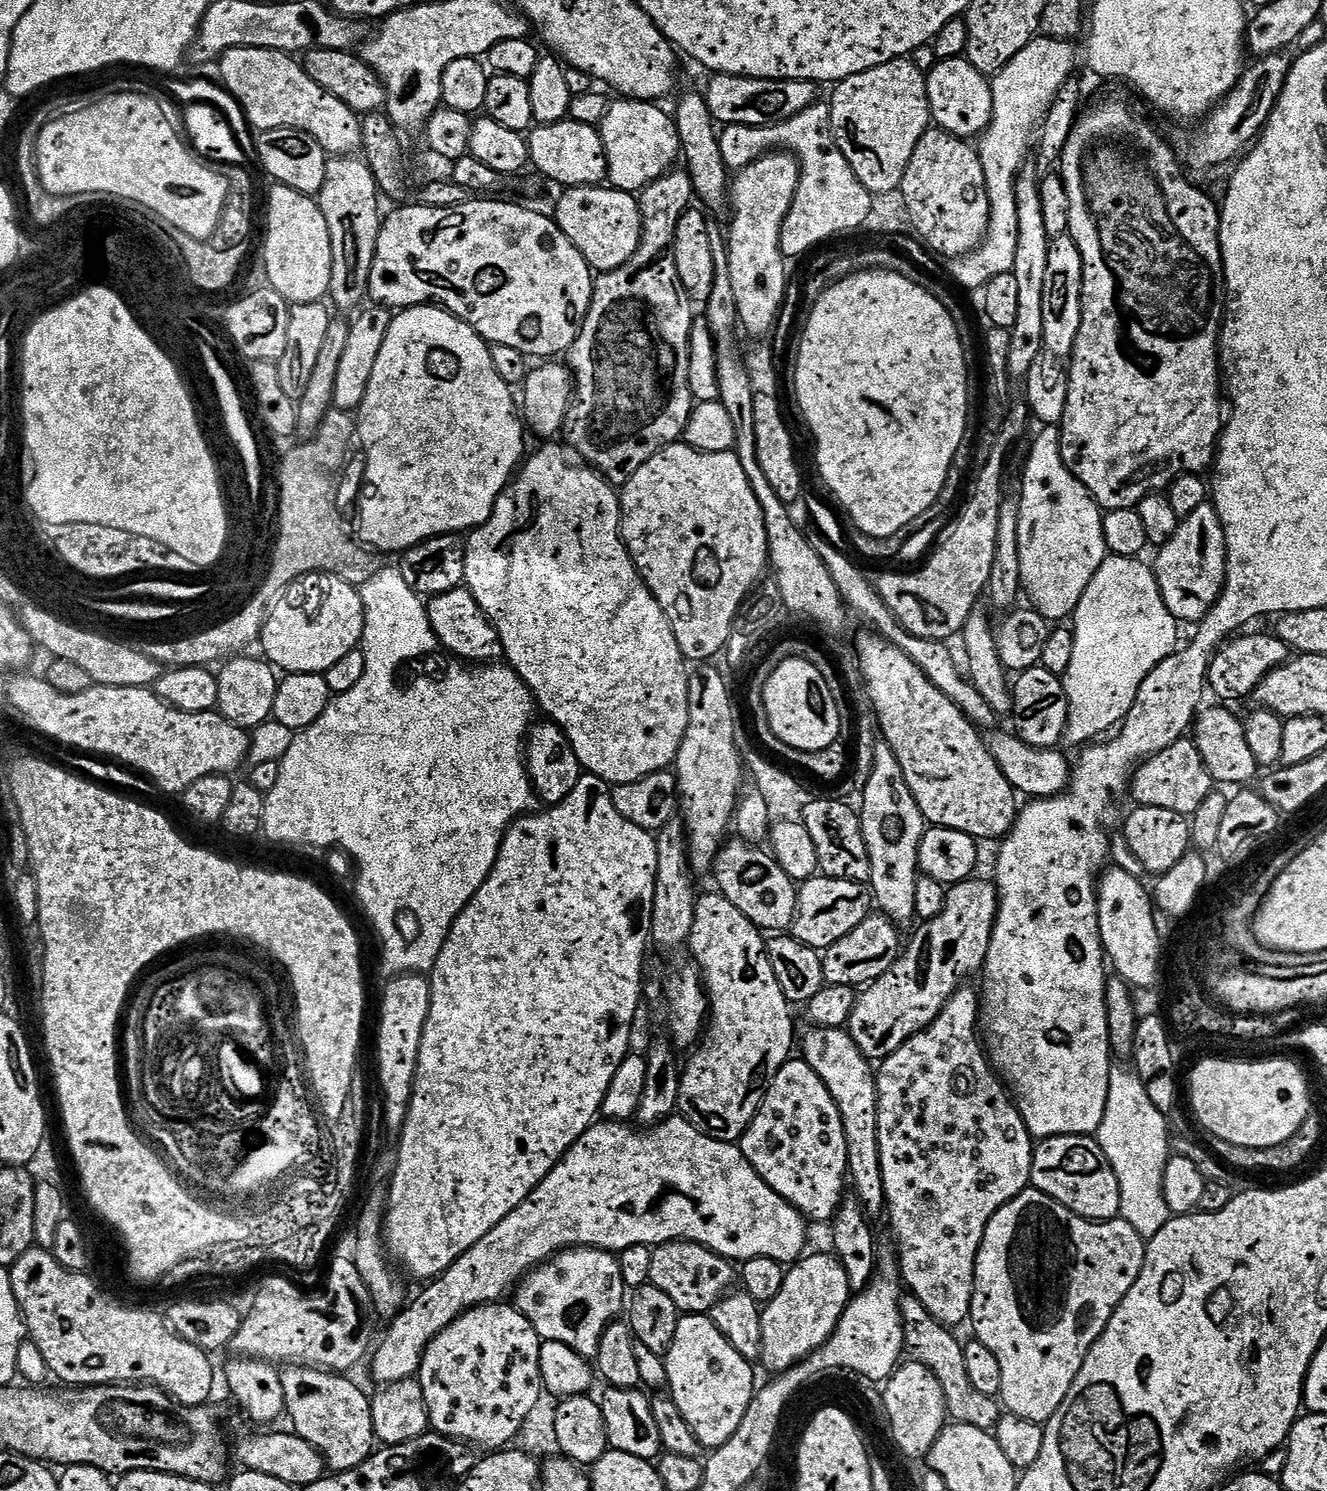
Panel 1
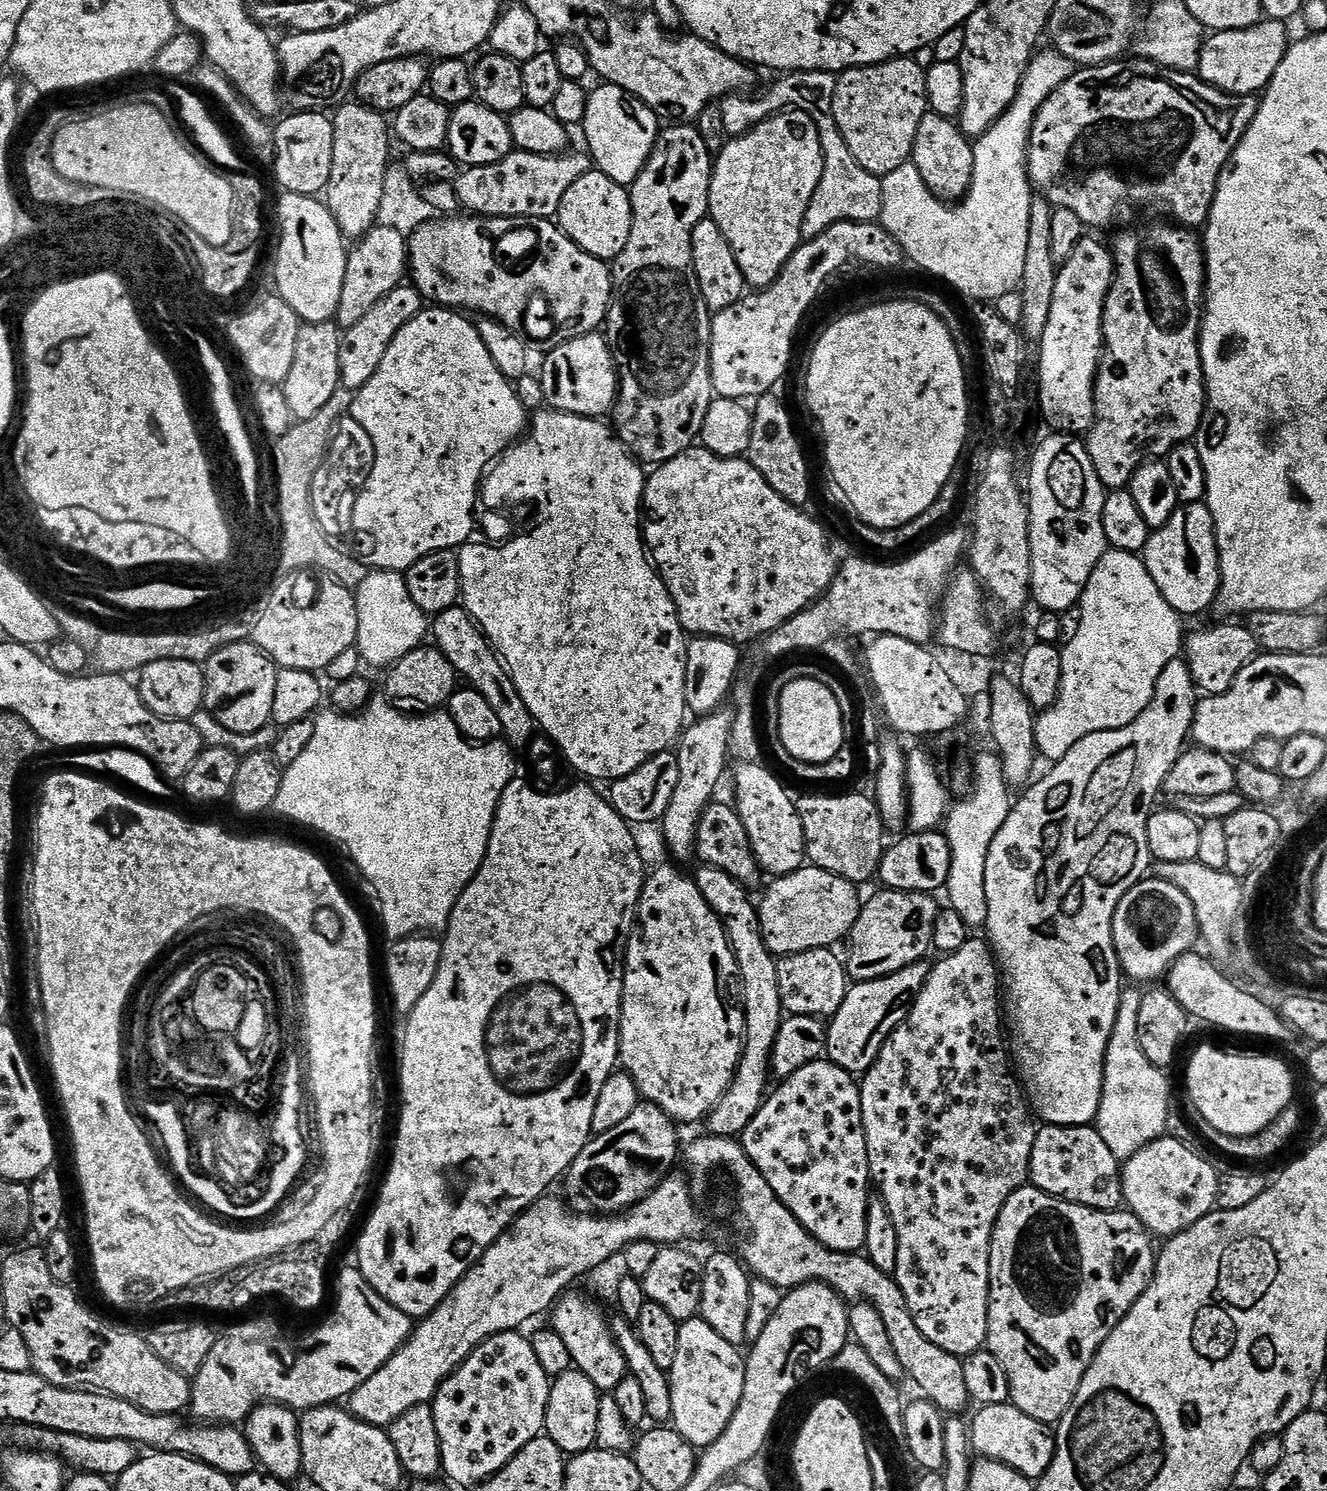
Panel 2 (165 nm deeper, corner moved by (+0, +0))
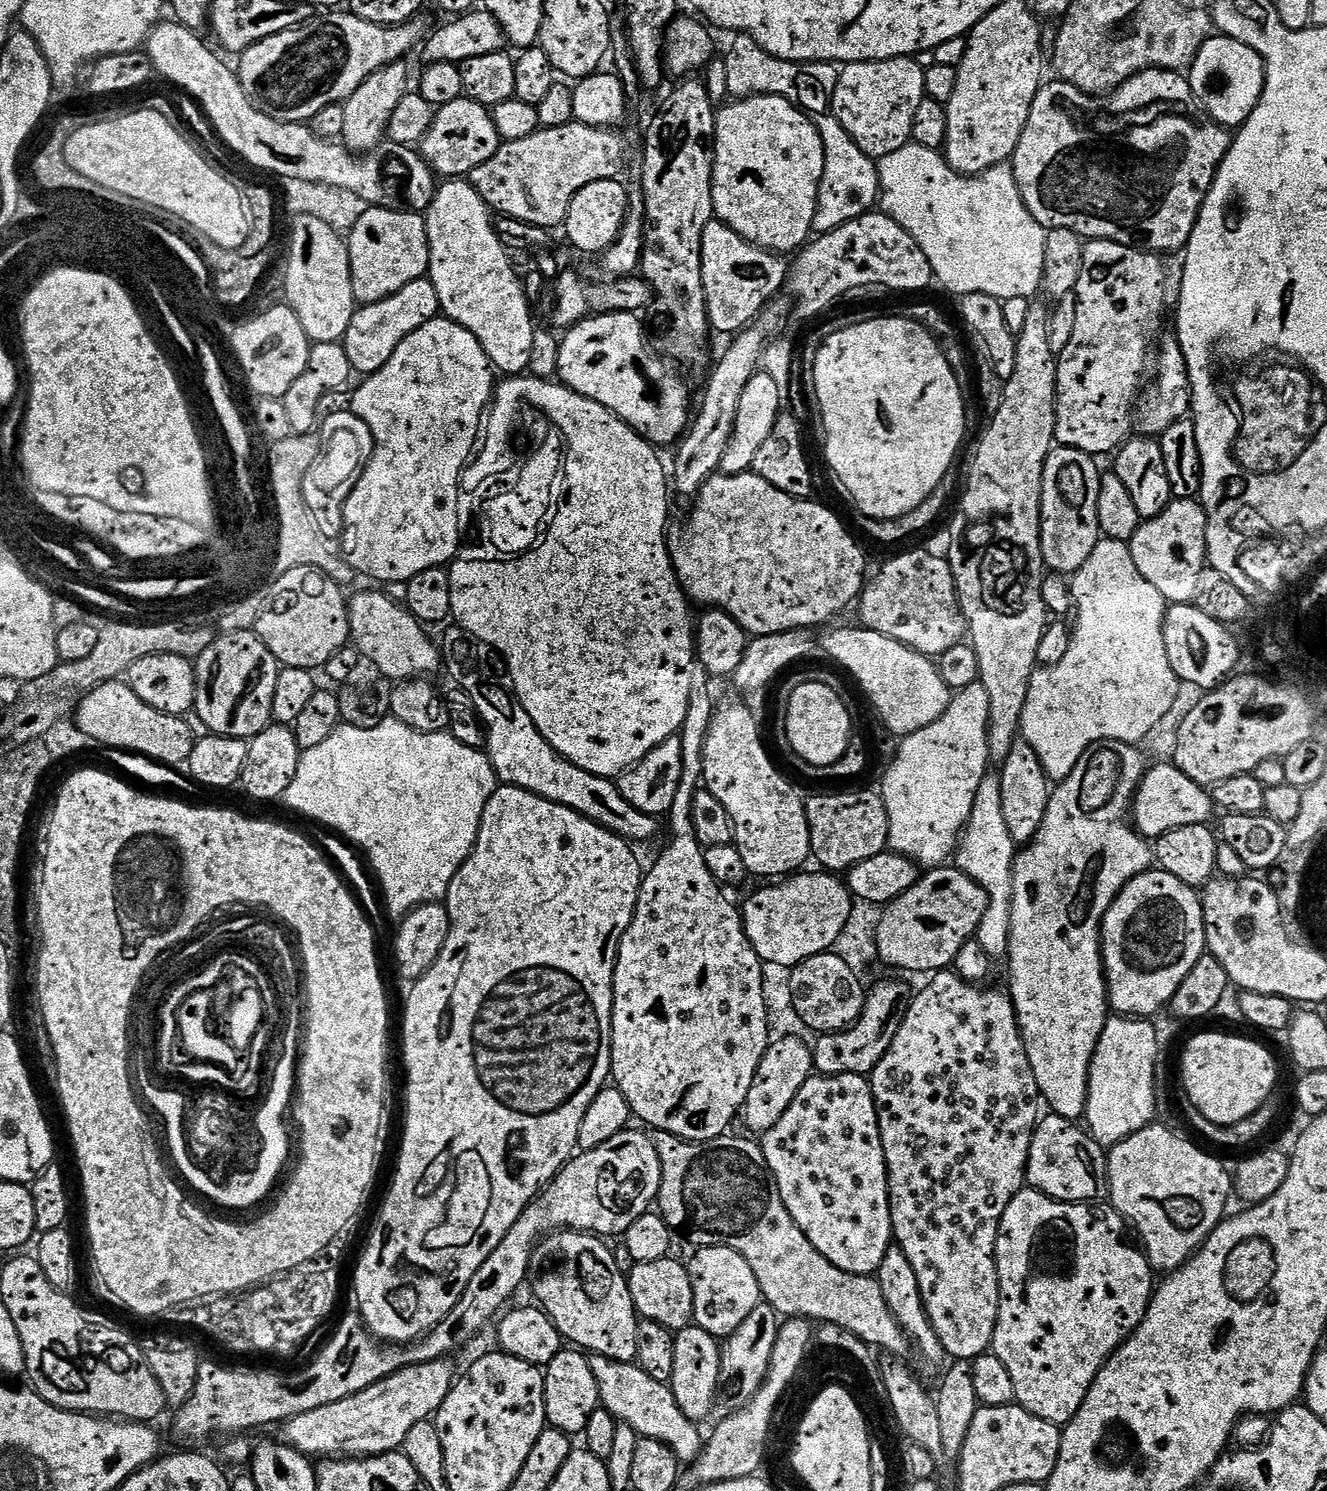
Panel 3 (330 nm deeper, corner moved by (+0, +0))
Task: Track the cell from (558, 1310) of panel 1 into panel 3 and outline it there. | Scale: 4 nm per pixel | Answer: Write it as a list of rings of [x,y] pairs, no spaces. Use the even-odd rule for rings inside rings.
[[[595,1354],[588,1356],[590,1370],[594,1370],[594,1382],[598,1382],[598,1394],[601,1405],[616,1417],[621,1424],[634,1426],[636,1435],[646,1440],[660,1440],[669,1450],[678,1457],[681,1462],[693,1462],[697,1460],[705,1446],[705,1437],[700,1437],[697,1421],[686,1418],[674,1398],[671,1387],[668,1384],[660,1384],[650,1374],[646,1374],[639,1366],[632,1364],[619,1364],[617,1360],[611,1360],[605,1356]]]

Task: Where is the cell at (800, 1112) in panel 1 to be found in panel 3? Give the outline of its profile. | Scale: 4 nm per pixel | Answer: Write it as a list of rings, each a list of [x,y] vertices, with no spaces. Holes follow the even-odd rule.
[[[813,1074],[794,1094],[794,1102],[759,1141],[764,1167],[794,1222],[806,1238],[838,1270],[875,1276],[886,1250],[893,1247],[892,1211],[888,1201],[888,1167],[882,1150],[876,1103],[868,1076]]]

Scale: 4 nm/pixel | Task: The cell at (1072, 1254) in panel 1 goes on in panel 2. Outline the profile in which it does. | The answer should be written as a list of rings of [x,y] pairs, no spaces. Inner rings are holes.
[[[1035,1186],[1019,1188],[1002,1206],[1002,1214],[998,1214],[998,1222],[992,1231],[990,1246],[990,1282],[988,1283],[988,1342],[987,1351],[1002,1362],[1006,1369],[1006,1378],[1010,1382],[1010,1400],[1022,1414],[1030,1414],[1038,1422],[1055,1426],[1066,1414],[1090,1362],[1096,1357],[1096,1351],[1106,1342],[1106,1338],[1122,1322],[1122,1318],[1142,1298],[1152,1280],[1152,1272],[1156,1268],[1157,1253],[1152,1252],[1153,1237],[1146,1231],[1144,1224],[1133,1212],[1117,1210],[1099,1212],[1097,1208],[1087,1208],[1081,1204],[1072,1204],[1069,1200],[1060,1200],[1056,1196],[1046,1194]]]

